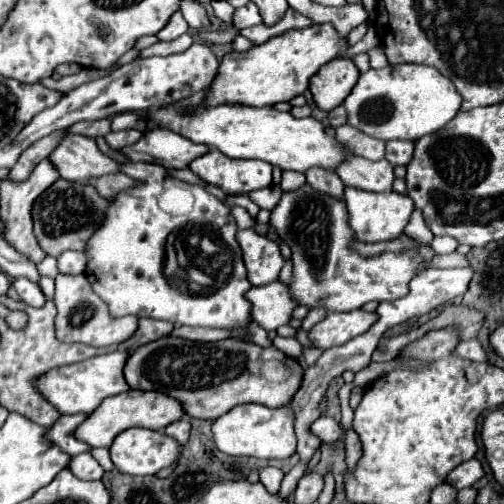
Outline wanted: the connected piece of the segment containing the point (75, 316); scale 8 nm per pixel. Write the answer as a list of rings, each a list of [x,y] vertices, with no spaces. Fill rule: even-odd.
[[[59,275],[55,279],[55,331],[57,339],[65,343],[87,343],[87,345],[113,345],[127,341],[139,325],[139,319],[135,315],[125,317],[111,317],[107,303],[97,297],[91,289],[91,283],[85,275]]]

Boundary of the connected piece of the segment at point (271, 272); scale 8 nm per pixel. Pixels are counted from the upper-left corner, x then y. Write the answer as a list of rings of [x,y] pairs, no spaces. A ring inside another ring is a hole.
[[[255,229],[237,231],[237,241],[243,251],[243,261],[251,285],[259,287],[259,285],[279,281],[279,273],[283,269],[285,259],[277,243],[259,235]]]

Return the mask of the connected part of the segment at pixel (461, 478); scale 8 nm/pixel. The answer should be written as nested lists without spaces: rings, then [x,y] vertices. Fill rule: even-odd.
[[[469,459],[469,461],[463,461],[461,465],[457,465],[449,477],[447,477],[447,483],[451,483],[453,487],[457,489],[465,489],[465,487],[471,487],[475,481],[479,481],[481,477],[485,475],[483,471],[483,465],[479,459]]]

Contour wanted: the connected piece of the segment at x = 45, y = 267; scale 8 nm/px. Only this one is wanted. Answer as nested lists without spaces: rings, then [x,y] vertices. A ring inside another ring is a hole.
[[[47,257],[45,261],[41,261],[37,269],[39,269],[39,273],[41,273],[41,275],[51,277],[51,279],[55,279],[55,277],[59,275],[59,269],[57,269],[57,259],[55,259],[55,257]]]

